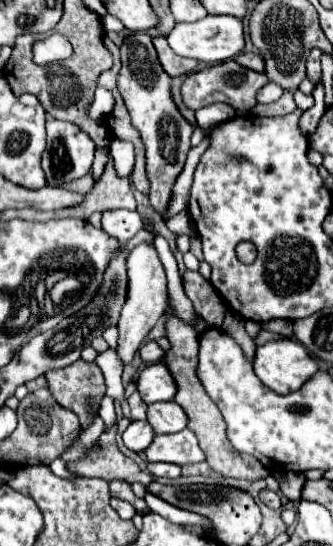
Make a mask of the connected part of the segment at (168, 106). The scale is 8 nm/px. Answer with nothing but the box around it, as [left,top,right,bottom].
[118,32,194,214]

